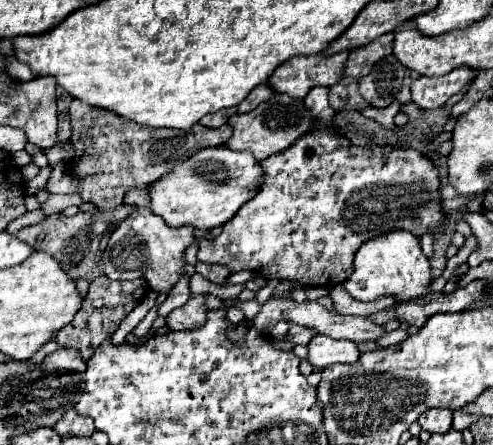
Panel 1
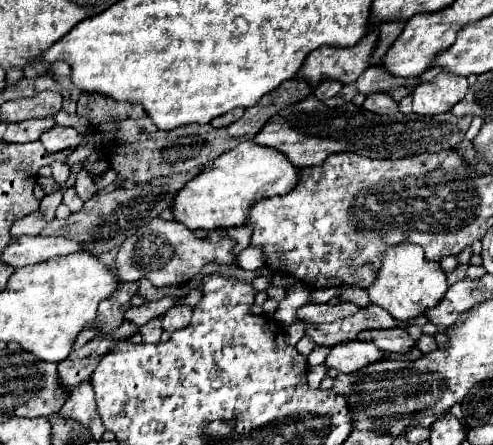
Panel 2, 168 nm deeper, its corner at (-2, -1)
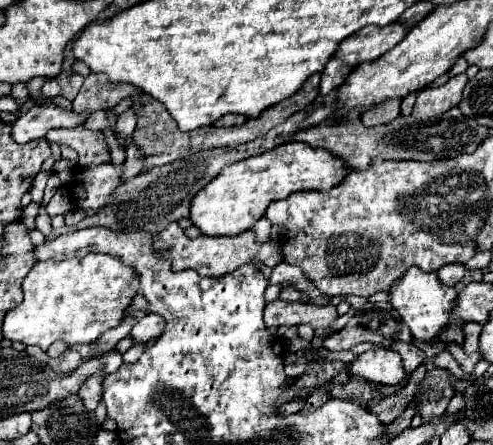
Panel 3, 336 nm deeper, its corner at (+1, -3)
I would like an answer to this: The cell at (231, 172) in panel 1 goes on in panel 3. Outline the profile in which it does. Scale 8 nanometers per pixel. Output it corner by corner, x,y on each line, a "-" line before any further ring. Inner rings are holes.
289,141
263,155
243,159
227,165
217,179
213,179
191,205
191,223
199,227
203,235
237,235
249,231
259,221
269,203
285,199
297,191
329,191
337,187
349,173
345,161
325,149
313,149
305,143

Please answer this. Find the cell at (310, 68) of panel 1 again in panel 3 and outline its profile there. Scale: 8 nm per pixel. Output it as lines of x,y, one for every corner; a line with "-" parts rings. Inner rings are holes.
399,21
389,23
385,27
379,27
379,25
363,27
361,31
353,33
341,43
337,55
349,61
349,65
357,67
359,63
373,61
381,57
383,53
387,53
389,49
393,49
397,43
405,39
409,29
411,29
409,25
399,23

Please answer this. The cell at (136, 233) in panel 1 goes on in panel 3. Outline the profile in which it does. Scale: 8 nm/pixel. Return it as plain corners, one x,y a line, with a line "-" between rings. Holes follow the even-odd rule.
173,223
169,225
165,231
161,231
155,239
155,249
163,255
171,259
171,265
175,271
183,271
183,269
195,269
199,275
203,277
221,277
225,273
235,271
237,267
251,263
251,261
259,261
267,267
275,267
283,261
283,251
281,251
281,243
277,241
265,241
259,243
257,235
253,231
245,231
241,235
235,237
209,237
209,235
199,235
197,239
189,239
183,229

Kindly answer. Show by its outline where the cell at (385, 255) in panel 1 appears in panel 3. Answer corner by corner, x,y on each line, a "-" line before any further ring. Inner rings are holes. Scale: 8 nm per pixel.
413,267
393,285
391,293
391,305
399,311
403,321
411,327
411,333
417,341
423,343
435,343
439,339
439,333
449,327
451,323
451,311
455,309
455,299
457,299
457,289
447,287
439,281
437,273
423,273
421,269

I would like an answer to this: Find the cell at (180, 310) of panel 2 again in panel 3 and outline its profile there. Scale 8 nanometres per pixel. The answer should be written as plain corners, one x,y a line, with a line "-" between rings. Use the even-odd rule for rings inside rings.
147,313
131,329
131,339
133,339
133,343
147,343
151,339
157,339
161,333
161,327
163,327
161,317
157,317
155,313

